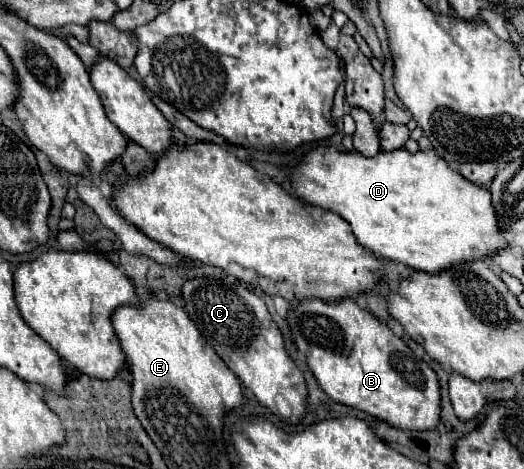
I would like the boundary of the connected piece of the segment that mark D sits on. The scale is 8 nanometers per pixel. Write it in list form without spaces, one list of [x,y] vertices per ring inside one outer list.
[[[321,146],[313,150],[299,166],[295,166],[289,178],[297,198],[343,216],[351,224],[361,246],[385,260],[401,262],[415,270],[435,274],[451,268],[451,264],[477,258],[481,260],[505,248],[505,240],[499,232],[497,210],[491,202],[491,192],[485,186],[471,184],[459,172],[451,170],[449,164],[435,152],[419,150],[413,154],[401,148],[393,152],[379,152],[377,156],[367,158],[359,152],[341,154],[333,148]]]

